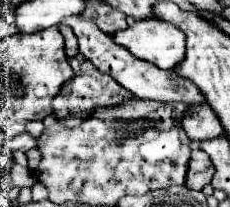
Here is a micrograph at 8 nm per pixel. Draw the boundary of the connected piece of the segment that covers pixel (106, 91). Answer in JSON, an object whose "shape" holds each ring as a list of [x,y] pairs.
{"shape":[[[71,60],[71,66],[75,70],[75,78],[71,78],[59,98],[55,98],[53,104],[53,114],[61,120],[65,118],[65,112],[79,112],[79,116],[87,118],[97,106],[117,106],[123,100],[131,100],[133,96],[119,86],[111,76],[101,74],[91,66],[91,62],[79,62]]]}

